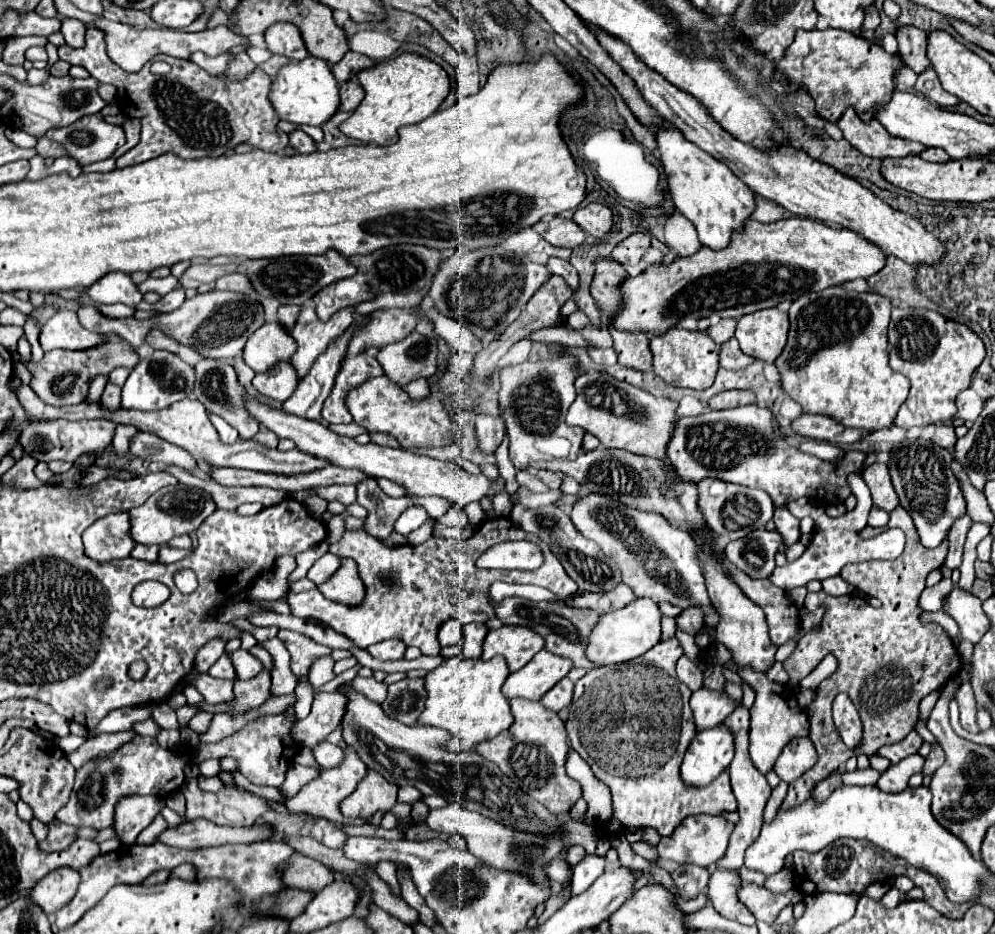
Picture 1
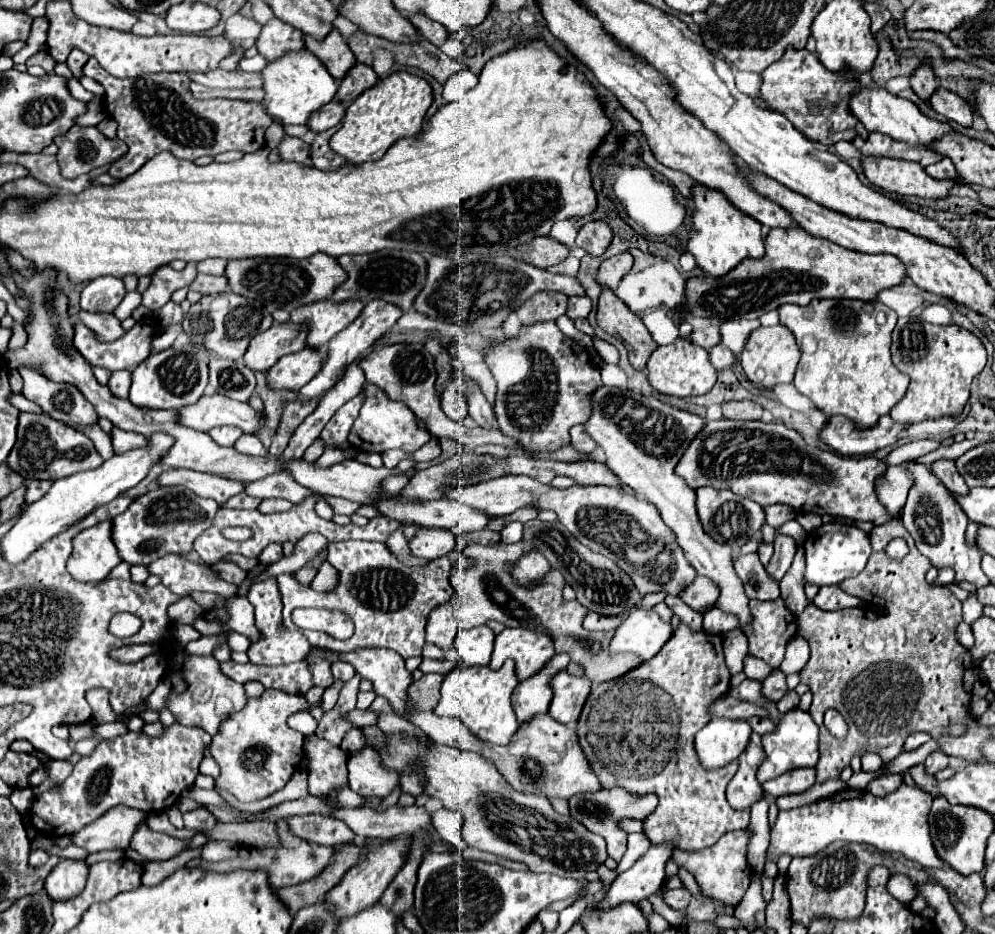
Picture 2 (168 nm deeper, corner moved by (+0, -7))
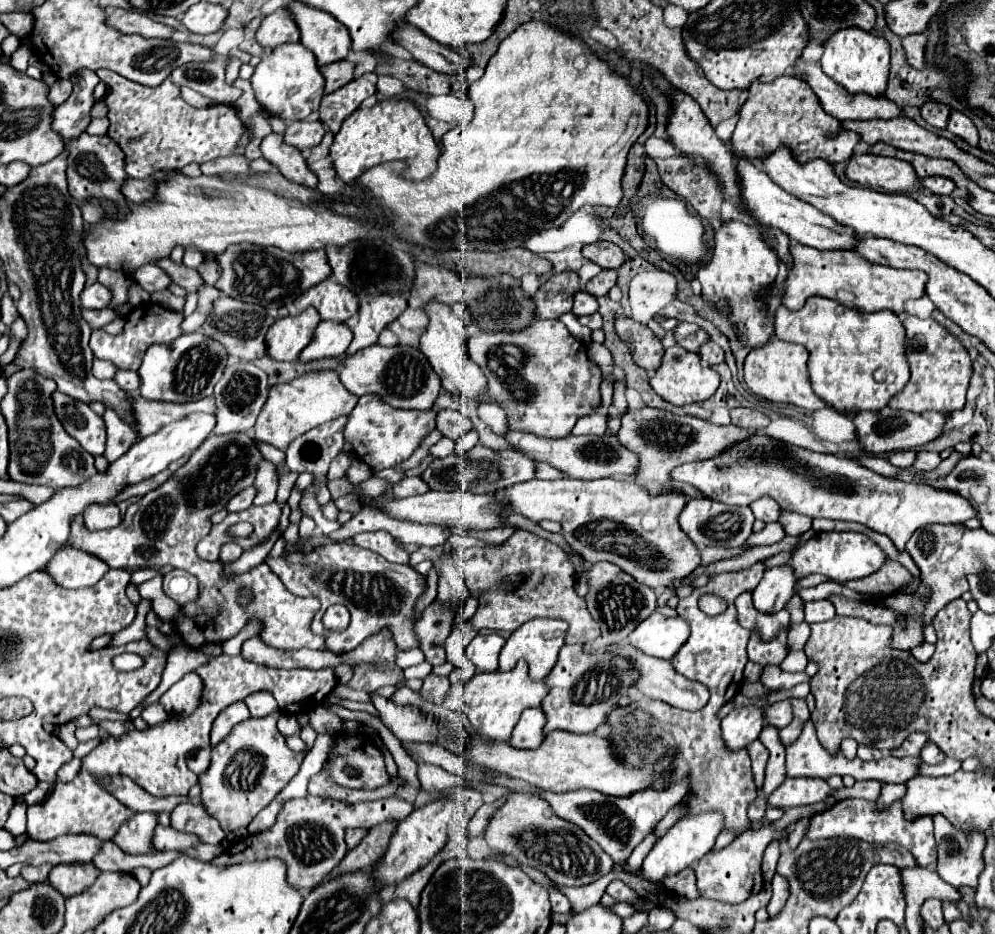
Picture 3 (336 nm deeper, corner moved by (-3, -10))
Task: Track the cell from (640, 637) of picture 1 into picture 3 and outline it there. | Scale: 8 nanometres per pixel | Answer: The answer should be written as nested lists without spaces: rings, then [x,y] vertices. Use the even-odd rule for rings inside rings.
[[[654,611],[628,635],[632,647],[658,659],[672,659],[686,639],[688,625],[682,617],[664,617],[658,611]]]

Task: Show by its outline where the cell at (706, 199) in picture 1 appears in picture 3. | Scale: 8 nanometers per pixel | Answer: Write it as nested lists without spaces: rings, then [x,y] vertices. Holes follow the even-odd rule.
[[[740,221],[722,223],[714,229],[714,247],[710,249],[712,259],[702,263],[698,269],[698,279],[702,283],[702,297],[716,303],[718,299],[728,299],[732,309],[730,319],[734,323],[744,323],[742,327],[742,341],[754,349],[766,343],[772,335],[772,327],[764,325],[764,307],[756,301],[764,293],[764,289],[776,279],[778,275],[778,257],[760,237],[760,229],[756,225],[746,225]]]

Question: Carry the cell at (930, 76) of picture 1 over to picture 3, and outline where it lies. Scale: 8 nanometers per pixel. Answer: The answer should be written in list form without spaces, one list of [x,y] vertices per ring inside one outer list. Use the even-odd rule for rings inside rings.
[[[952,109],[946,129],[948,129],[950,133],[962,137],[962,139],[968,141],[970,145],[974,145],[974,147],[978,145],[978,129],[976,129],[976,125],[972,123],[972,119],[970,119],[966,113],[962,113],[962,111],[958,111],[958,109]]]

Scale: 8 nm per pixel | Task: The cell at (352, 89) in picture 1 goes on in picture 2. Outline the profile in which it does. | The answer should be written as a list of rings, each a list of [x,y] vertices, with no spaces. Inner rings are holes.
[[[329,102],[325,104],[321,110],[317,110],[317,114],[313,114],[313,118],[309,118],[307,128],[311,132],[325,132],[329,128],[333,128],[335,124],[339,124],[345,116],[345,106],[341,106],[341,102]]]

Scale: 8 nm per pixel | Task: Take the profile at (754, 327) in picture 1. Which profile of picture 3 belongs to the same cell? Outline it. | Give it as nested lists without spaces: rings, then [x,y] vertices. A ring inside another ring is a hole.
[[[770,339],[768,343],[752,349],[746,355],[744,381],[750,387],[750,391],[762,399],[768,399],[772,403],[790,403],[790,405],[804,407],[808,411],[816,411],[824,407],[824,401],[820,401],[812,393],[812,387],[808,385],[806,361],[808,361],[808,351],[802,345],[780,341],[780,339]]]

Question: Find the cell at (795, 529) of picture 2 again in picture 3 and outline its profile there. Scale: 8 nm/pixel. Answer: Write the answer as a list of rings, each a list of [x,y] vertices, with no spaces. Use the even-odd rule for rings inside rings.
[[[768,523],[760,533],[754,533],[746,545],[772,545],[772,543],[780,543],[786,537],[786,531],[780,523]]]

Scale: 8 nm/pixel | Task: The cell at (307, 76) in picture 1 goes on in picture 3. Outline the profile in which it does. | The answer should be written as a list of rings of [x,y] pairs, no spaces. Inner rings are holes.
[[[302,43],[280,45],[270,53],[270,57],[262,59],[252,75],[252,87],[258,103],[270,115],[276,115],[288,123],[314,117],[324,97],[324,77],[318,71],[316,57]]]

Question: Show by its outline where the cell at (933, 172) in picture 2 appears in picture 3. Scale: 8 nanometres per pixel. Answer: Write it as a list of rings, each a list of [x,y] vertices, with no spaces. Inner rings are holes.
[[[924,177],[922,179],[922,185],[926,187],[926,189],[930,189],[930,191],[934,191],[936,195],[950,195],[952,193],[952,189],[954,189],[954,183],[952,183],[952,179],[948,179],[948,177]]]

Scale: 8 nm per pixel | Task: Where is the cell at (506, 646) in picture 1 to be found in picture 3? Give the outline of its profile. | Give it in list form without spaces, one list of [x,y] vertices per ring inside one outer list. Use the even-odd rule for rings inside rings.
[[[532,619],[528,623],[520,625],[506,639],[506,645],[500,651],[500,669],[512,669],[518,663],[518,659],[526,659],[528,669],[530,669],[530,679],[542,681],[556,663],[556,657],[564,645],[566,629],[568,629],[568,625],[564,625],[564,621],[560,621],[560,619]]]

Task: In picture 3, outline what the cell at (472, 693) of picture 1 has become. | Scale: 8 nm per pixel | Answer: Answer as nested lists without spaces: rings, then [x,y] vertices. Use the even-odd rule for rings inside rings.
[[[518,661],[518,665],[510,671],[476,673],[470,681],[452,685],[446,693],[446,701],[450,701],[456,711],[468,715],[470,725],[478,733],[482,733],[484,737],[508,743],[512,729],[520,719],[520,713],[526,707],[538,707],[540,701],[546,697],[546,693],[548,693],[548,687],[544,685],[544,681],[532,681],[528,677],[528,665],[524,665],[524,661]]]

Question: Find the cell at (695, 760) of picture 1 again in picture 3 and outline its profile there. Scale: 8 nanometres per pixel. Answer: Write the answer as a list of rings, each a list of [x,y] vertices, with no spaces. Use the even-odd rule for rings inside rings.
[[[760,707],[734,709],[722,719],[722,741],[728,751],[746,749],[762,731]]]

